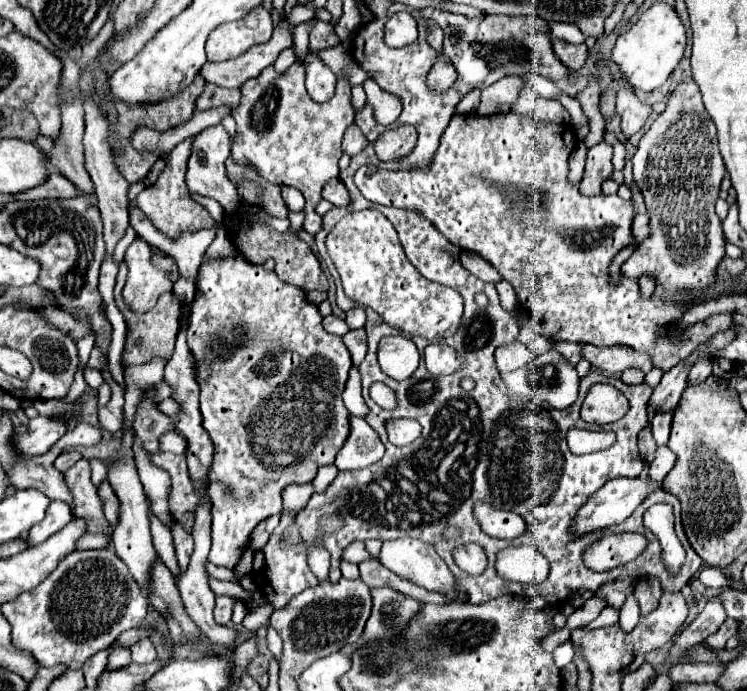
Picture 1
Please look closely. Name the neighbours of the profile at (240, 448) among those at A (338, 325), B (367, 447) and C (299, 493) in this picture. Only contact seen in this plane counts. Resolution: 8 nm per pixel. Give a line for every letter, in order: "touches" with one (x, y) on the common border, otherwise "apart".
A: touches (328, 331)
B: touches (345, 440)
C: touches (290, 485)

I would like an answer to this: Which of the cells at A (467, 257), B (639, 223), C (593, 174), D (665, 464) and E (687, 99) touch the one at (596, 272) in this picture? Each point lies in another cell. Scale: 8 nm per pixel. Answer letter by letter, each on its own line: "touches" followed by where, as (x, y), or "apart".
A: touches (485, 259)
B: touches (630, 229)
C: touches (586, 195)
D: apart
E: touches (629, 278)

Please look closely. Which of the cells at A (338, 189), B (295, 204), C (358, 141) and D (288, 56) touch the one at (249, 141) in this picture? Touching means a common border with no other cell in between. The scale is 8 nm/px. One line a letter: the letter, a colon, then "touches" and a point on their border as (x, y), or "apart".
A: touches (325, 184)
B: touches (297, 190)
C: touches (342, 136)
D: touches (285, 70)

